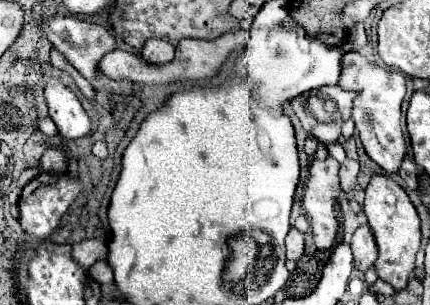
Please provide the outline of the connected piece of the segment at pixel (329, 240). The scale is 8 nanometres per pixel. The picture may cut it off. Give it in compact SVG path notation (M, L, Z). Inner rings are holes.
M327 156L327 160L313 160L309 166L309 180L305 186L305 196L303 196L303 210L305 216L309 218L311 232L315 246L319 250L329 250L335 244L335 238L339 238L339 228L341 220L337 216L337 198L339 198L339 178L337 178L337 160L333 156Z

